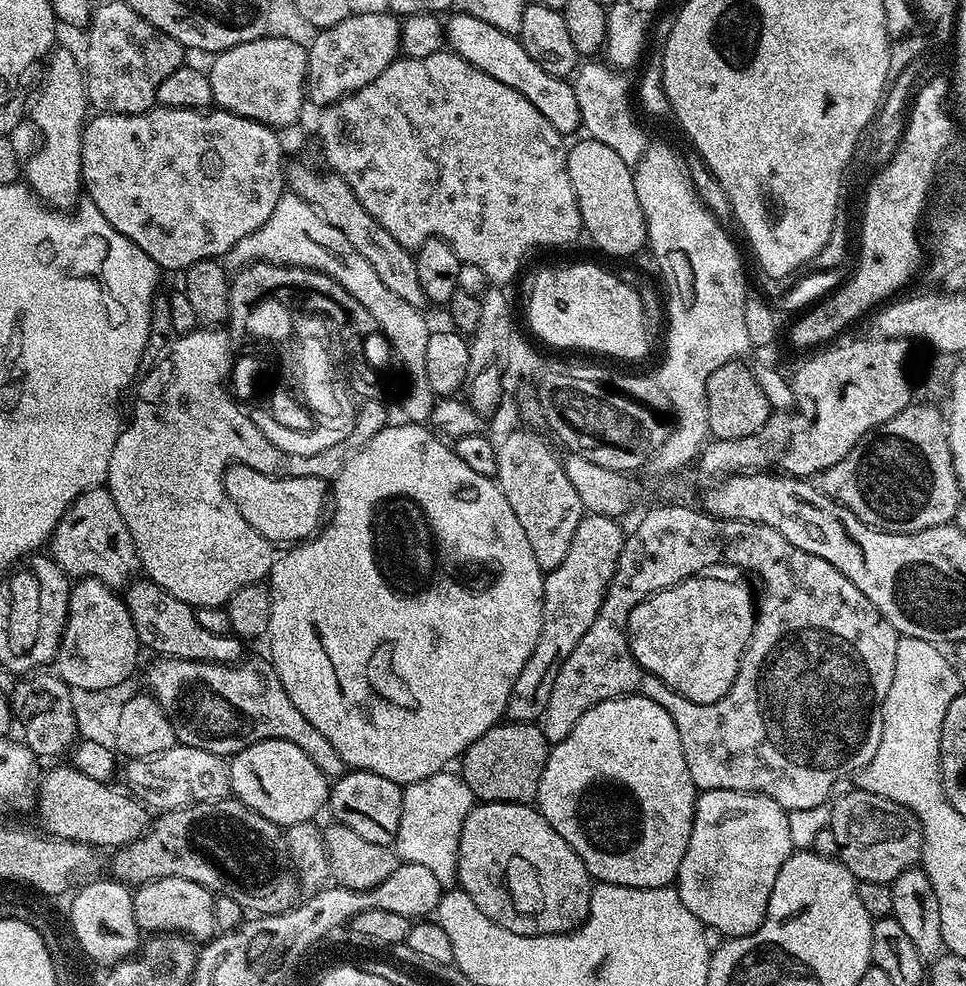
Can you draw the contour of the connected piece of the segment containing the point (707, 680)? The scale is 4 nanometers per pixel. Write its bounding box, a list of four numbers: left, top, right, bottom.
[628,574,757,704]

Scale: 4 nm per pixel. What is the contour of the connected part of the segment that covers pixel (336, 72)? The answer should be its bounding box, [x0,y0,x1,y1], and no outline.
[306,11,401,105]

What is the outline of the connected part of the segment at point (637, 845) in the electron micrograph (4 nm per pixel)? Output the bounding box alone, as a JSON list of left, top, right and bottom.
[535,696,697,888]

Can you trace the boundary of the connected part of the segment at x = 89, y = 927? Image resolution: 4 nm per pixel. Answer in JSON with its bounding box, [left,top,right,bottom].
[70,878,142,966]

